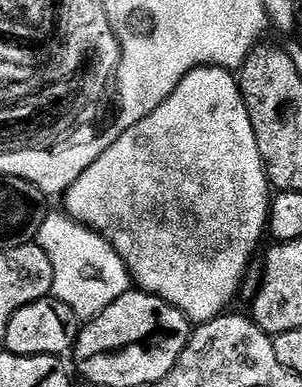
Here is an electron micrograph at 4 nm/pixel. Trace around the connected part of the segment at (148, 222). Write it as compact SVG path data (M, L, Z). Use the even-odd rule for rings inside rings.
M196 67L190 69L178 82L176 89L161 102L149 116L136 124L125 127L116 141L109 143L105 151L85 169L81 176L68 187L62 197L67 215L79 224L100 233L112 248L122 257L125 266L135 283L143 291L162 298L172 304L197 325L221 315L228 304L229 296L236 292L236 286L248 266L248 259L260 240L260 231L265 231L268 223L268 206L270 203L270 185L268 175L264 172L264 163L258 154L258 142L254 138L254 126L244 105L237 77L227 68Z

